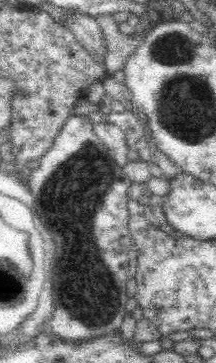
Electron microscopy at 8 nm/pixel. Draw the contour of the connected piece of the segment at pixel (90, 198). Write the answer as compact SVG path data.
M73 116L59 133L55 145L40 158L40 164L32 167L26 181L34 202L34 212L55 239L53 263L52 299L55 310L48 321L49 331L59 340L75 346L88 344L119 333L125 319L127 305L127 272L131 234L128 230L129 213L127 203L131 181L113 160L112 152L99 142L93 134L90 119Z

